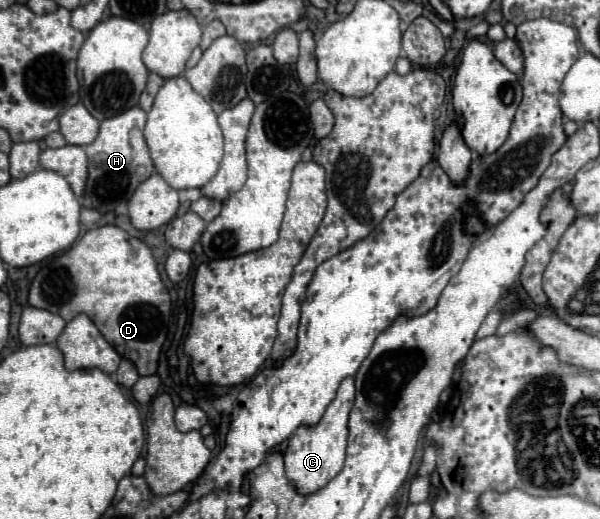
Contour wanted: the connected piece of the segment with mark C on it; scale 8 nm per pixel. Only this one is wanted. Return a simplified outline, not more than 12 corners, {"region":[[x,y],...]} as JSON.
{"region":[[355,379],[285,451],[287,479],[319,491],[343,469]]}

